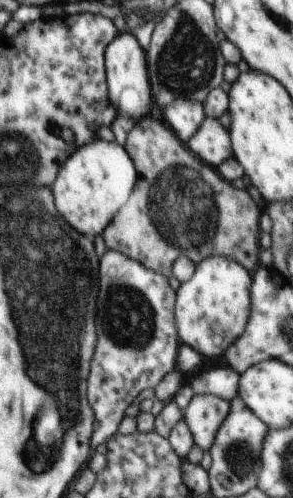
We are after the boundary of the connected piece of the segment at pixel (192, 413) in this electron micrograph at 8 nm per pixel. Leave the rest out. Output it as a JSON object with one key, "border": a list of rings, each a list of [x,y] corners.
{"border":[[[195,394],[184,409],[184,420],[194,443],[205,451],[213,445],[219,427],[229,413],[230,401],[211,394]]]}

